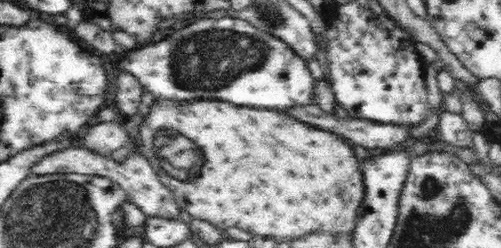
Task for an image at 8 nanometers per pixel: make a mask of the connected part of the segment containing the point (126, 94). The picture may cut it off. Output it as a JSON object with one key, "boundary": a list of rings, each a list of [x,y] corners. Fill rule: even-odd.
{"boundary":[[[120,70],[116,82],[116,107],[124,119],[135,118],[134,114],[138,114],[136,108],[140,104],[140,97],[144,91],[140,79],[128,71]]]}

